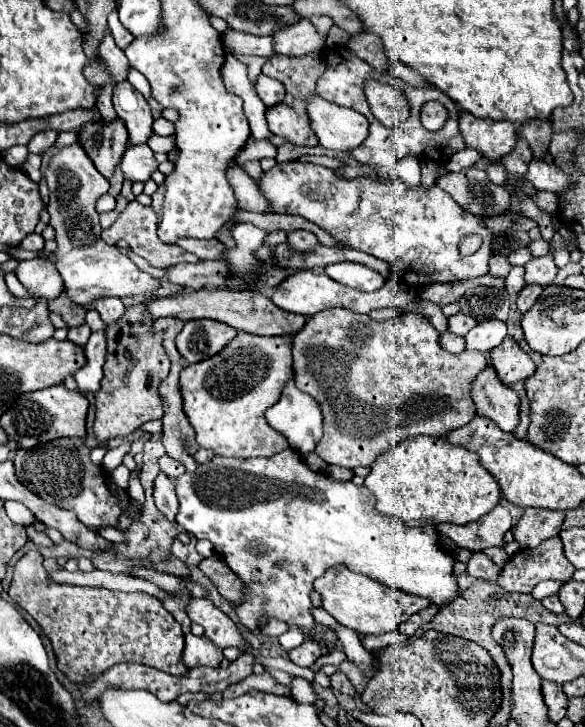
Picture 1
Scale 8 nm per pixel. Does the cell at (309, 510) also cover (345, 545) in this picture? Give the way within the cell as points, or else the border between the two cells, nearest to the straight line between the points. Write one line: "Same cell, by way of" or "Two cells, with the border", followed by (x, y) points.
Same cell, by way of (346, 544)

